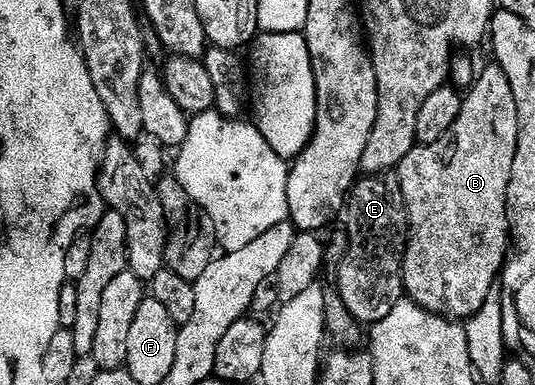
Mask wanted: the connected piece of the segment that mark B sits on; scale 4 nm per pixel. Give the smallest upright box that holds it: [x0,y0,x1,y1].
[396,65,519,321]

